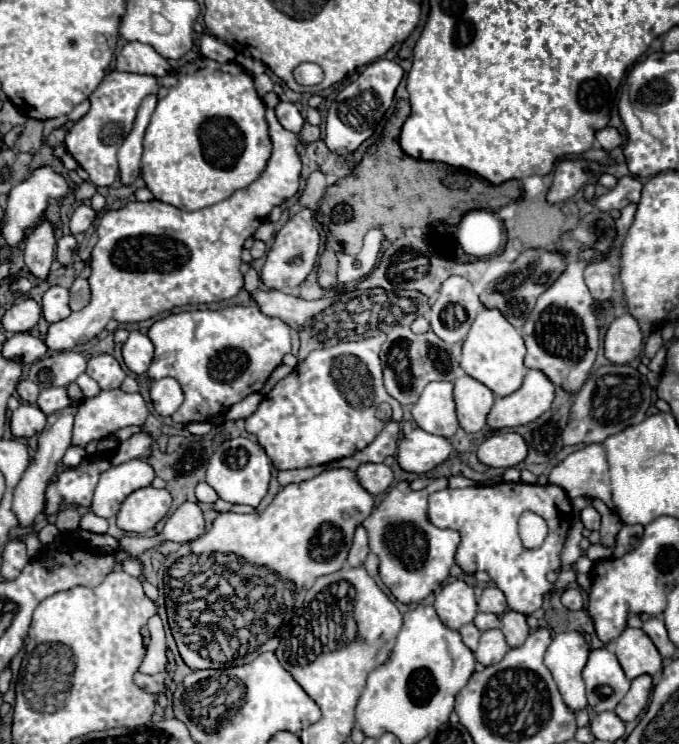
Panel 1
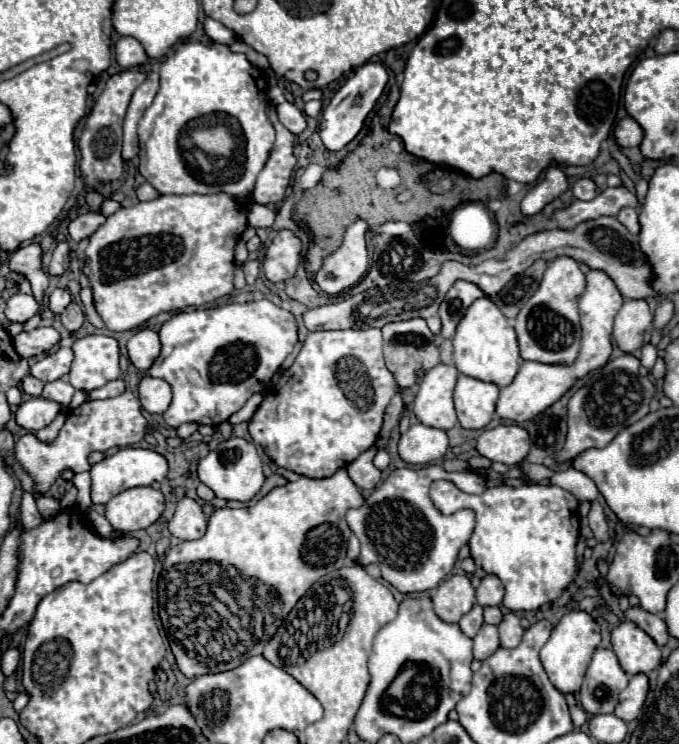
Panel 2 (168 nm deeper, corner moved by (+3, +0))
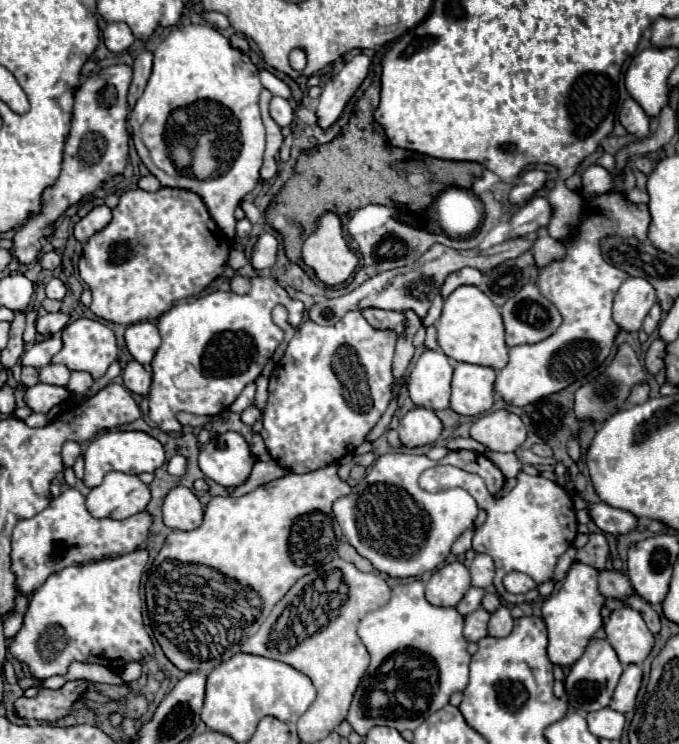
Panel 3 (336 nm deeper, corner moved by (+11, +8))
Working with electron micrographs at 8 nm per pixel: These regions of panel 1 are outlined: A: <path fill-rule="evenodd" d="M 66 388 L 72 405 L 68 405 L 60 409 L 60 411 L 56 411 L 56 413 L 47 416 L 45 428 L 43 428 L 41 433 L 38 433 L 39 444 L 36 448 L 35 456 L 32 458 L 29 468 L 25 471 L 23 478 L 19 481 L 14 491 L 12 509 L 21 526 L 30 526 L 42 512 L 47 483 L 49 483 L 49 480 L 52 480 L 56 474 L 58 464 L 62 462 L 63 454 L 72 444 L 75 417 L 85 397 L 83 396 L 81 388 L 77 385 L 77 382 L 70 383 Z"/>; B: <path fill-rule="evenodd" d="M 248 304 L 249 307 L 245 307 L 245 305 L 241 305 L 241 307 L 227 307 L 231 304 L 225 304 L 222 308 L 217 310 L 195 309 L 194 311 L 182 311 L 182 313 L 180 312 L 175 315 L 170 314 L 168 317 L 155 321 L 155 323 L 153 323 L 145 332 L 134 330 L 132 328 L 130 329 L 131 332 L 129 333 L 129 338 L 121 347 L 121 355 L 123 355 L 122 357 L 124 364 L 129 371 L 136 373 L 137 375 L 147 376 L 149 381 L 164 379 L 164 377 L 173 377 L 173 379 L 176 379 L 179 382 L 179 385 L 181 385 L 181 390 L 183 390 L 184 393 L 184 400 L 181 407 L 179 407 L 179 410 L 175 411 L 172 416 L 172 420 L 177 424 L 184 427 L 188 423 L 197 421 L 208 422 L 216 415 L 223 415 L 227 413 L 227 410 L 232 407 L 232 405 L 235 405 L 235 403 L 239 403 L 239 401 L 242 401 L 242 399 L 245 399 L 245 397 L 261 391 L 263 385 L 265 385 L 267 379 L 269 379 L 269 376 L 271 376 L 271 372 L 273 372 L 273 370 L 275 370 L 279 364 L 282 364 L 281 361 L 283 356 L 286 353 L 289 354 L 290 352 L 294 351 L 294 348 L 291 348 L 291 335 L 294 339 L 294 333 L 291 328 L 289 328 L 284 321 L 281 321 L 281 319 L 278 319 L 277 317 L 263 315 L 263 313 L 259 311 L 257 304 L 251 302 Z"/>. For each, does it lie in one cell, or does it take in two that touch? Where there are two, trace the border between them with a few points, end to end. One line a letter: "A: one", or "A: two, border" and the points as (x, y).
A: one
B: two, border (145, 332), (153, 345), (153, 356), (145, 374)

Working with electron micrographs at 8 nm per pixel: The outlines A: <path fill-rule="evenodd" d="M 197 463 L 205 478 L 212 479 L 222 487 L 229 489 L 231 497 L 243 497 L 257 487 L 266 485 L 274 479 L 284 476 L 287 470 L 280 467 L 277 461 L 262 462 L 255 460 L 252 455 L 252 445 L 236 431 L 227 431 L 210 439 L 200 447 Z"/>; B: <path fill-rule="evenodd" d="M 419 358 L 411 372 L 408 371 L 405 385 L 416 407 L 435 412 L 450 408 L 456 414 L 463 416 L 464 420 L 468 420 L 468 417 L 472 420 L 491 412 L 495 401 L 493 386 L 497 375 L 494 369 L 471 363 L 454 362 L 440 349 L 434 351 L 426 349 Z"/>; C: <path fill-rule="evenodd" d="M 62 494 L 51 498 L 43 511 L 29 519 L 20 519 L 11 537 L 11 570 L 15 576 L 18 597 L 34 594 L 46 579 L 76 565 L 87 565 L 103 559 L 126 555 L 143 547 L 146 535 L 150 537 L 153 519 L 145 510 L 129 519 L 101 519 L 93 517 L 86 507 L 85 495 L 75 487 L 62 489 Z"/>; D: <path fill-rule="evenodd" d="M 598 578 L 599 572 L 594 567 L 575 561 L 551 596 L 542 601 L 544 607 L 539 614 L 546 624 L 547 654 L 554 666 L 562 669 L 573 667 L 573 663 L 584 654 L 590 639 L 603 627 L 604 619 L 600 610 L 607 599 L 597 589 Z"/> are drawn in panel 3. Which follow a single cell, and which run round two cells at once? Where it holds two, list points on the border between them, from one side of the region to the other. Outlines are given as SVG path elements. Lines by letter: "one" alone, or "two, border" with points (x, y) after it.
A: two, border (255, 460), (250, 474), (243, 483), (229, 490)
B: two, border (455, 362), (450, 380), (449, 407)
C: one
D: one

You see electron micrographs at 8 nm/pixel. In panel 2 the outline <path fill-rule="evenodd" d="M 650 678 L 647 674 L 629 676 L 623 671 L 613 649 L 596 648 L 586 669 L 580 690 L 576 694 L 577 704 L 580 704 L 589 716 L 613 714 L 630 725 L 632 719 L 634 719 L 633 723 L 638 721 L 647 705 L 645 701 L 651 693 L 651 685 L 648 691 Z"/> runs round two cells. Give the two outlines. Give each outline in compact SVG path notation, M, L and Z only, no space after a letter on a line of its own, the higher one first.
M596 648L586 669L580 690L576 694L577 704L580 704L589 716L613 714L619 702L619 696L629 682L629 675L623 671L615 651L608 648Z
M637 674L629 676L630 682L619 696L619 702L616 705L613 715L622 719L628 725L638 721L642 716L642 711L646 707L647 696L651 693L651 685L648 691L648 679L650 675Z

